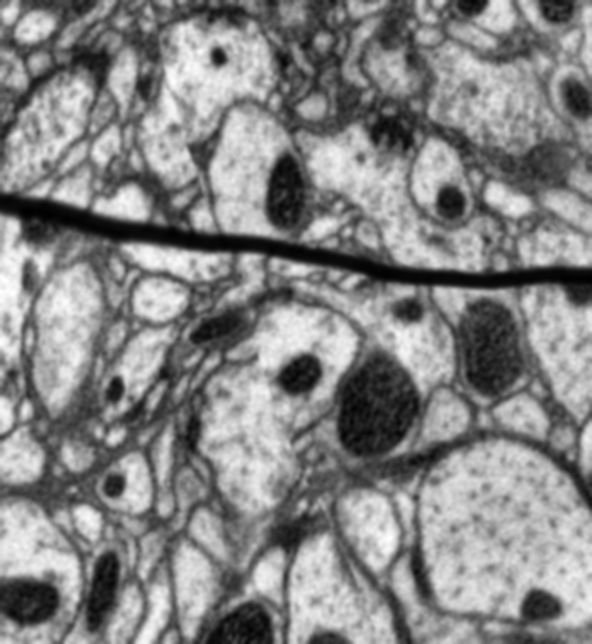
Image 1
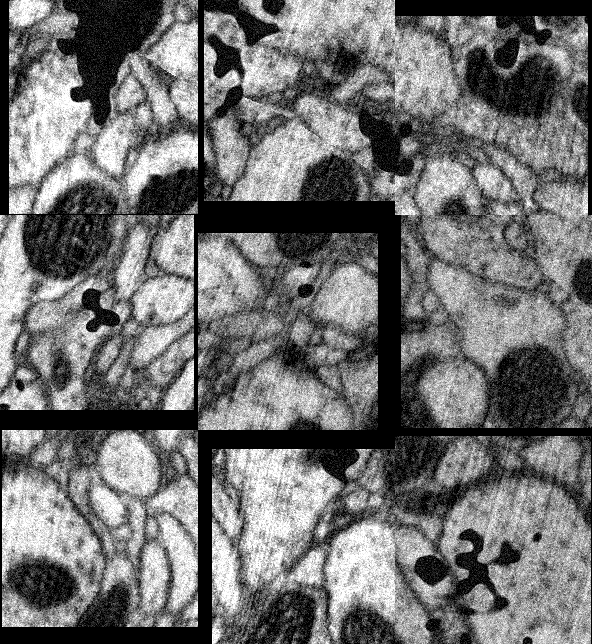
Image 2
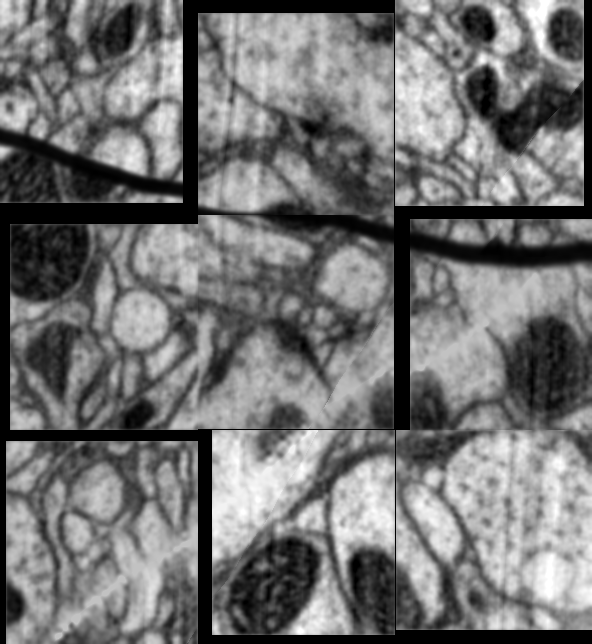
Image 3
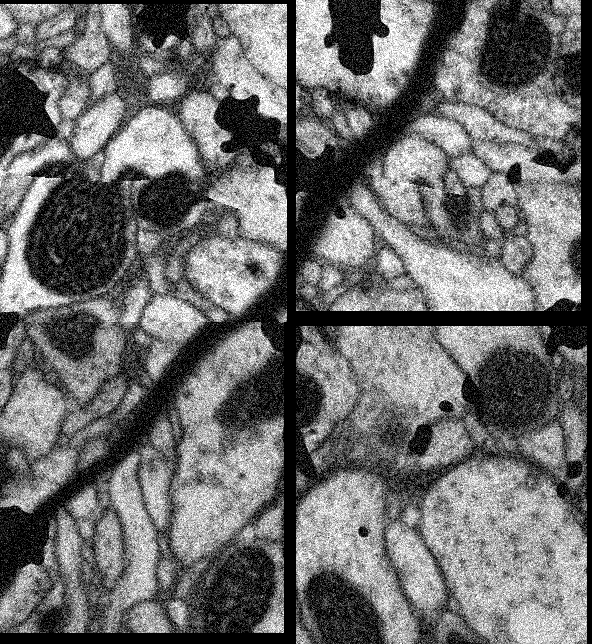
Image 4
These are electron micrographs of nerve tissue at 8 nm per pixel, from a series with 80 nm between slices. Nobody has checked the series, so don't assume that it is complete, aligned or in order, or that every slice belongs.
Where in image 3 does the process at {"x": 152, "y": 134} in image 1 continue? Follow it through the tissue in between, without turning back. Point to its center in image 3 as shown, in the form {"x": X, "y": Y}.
{"x": 178, "y": 67}

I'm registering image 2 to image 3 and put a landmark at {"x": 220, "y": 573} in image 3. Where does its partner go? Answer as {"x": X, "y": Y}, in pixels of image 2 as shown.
{"x": 260, "y": 604}

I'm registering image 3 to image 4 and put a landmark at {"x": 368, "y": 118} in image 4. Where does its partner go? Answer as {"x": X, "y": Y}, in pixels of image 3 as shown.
{"x": 348, "y": 160}

